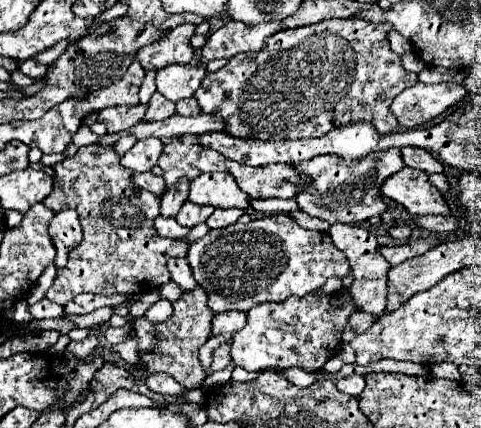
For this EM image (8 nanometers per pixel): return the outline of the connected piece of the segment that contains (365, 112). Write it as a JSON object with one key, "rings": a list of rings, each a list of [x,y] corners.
{"rings":[[[330,19],[330,21],[322,21],[316,25],[306,25],[306,27],[296,27],[296,29],[286,29],[280,31],[276,35],[272,35],[262,51],[256,53],[240,53],[230,57],[230,61],[214,71],[214,73],[206,73],[204,81],[200,83],[198,91],[194,93],[194,99],[198,101],[198,105],[202,107],[202,111],[218,115],[222,119],[226,119],[228,123],[228,133],[232,137],[240,137],[240,139],[262,139],[262,141],[284,141],[284,139],[302,139],[302,137],[322,137],[326,135],[330,129],[340,127],[340,125],[348,125],[348,123],[356,123],[356,121],[370,121],[378,133],[392,133],[398,127],[396,117],[390,111],[390,103],[394,99],[394,95],[398,95],[402,89],[414,85],[418,81],[416,73],[410,73],[402,67],[400,57],[390,49],[390,43],[386,39],[386,33],[390,31],[390,23],[370,23],[364,19]]]}

